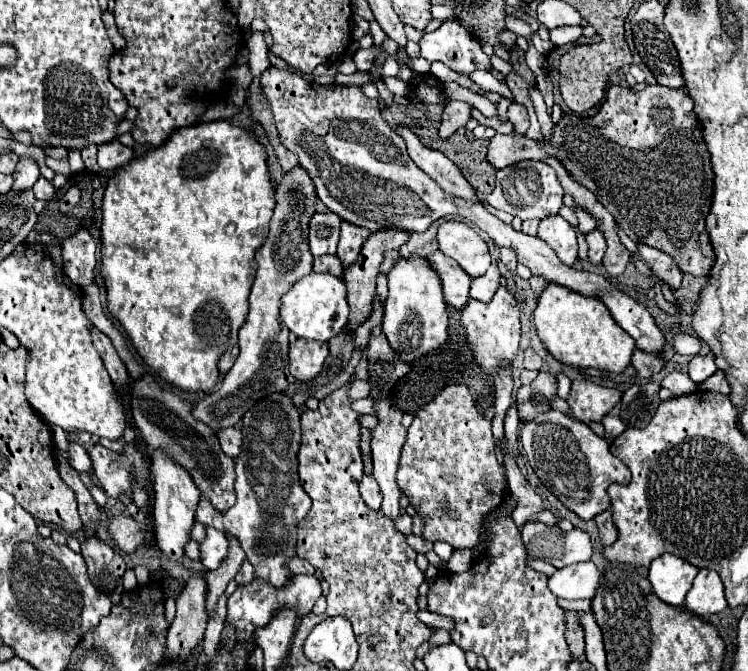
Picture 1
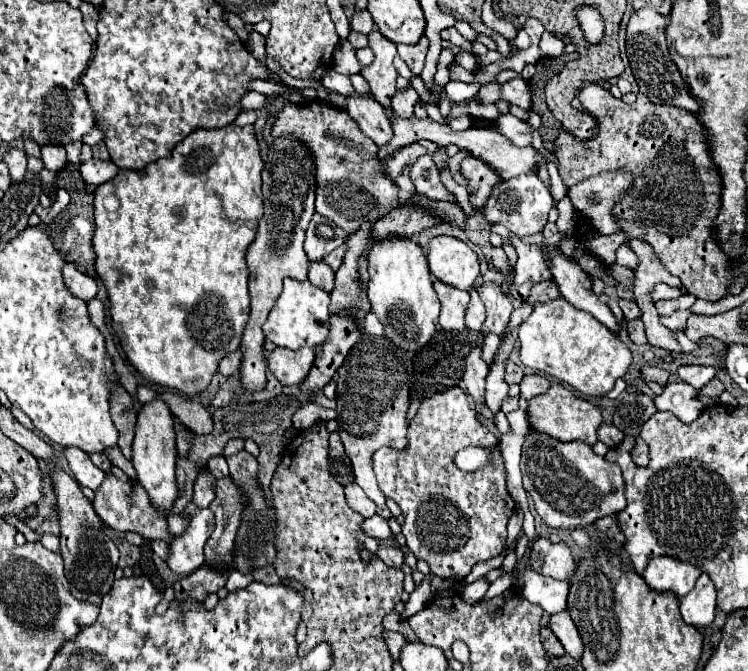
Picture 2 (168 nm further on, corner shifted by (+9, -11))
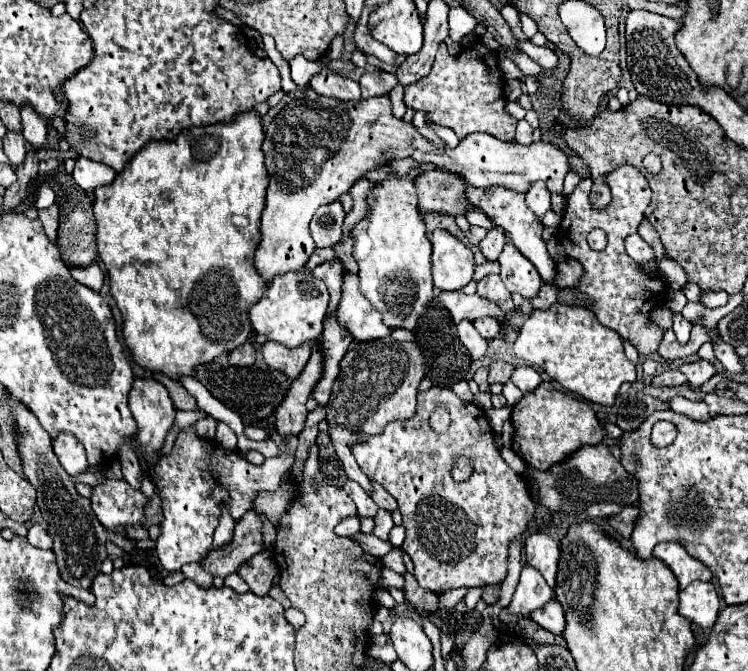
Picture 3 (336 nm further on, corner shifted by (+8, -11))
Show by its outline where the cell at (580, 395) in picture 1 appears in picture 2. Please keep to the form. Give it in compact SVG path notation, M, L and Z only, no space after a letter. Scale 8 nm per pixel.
M552 385L544 395L530 399L528 415L530 415L530 427L544 431L560 441L584 441L588 445L594 445L598 441L596 429L602 425L600 409L594 403L576 397L564 385Z

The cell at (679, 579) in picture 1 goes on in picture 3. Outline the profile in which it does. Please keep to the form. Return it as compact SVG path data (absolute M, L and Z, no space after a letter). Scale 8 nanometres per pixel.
M659 543L653 549L653 555L661 561L667 563L667 567L675 573L677 581L679 581L679 589L687 587L693 581L709 581L711 579L711 571L695 557L691 557L687 553L687 549L679 543Z

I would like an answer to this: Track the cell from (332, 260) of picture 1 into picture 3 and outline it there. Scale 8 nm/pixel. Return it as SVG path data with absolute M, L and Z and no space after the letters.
M333 259L333 261L325 261L321 265L317 265L313 269L313 275L317 279L323 279L327 289L329 289L329 313L335 313L337 309L337 303L339 303L339 295L341 295L341 273L343 273L343 265L339 259Z

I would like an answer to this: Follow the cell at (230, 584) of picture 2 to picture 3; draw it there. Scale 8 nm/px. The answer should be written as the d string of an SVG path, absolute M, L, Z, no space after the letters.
M237 573L227 575L227 577L225 577L225 585L227 585L227 587L231 587L233 591L237 591L237 593L245 593L245 591L249 591L247 583L245 583Z

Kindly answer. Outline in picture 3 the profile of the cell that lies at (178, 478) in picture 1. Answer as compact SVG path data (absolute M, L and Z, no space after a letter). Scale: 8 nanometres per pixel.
M135 379L129 391L129 409L139 425L137 443L145 449L145 463L151 465L159 459L155 453L163 447L167 431L175 421L175 407L165 389L155 379Z

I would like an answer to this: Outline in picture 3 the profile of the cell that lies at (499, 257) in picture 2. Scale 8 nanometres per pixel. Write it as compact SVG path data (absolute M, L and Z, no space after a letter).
M495 227L491 231L487 231L487 235L479 241L479 247L489 261L497 261L499 253L503 251L503 245L505 245L505 233Z

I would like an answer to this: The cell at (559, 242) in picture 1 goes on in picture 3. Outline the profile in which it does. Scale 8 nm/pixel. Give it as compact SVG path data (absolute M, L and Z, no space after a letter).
M507 243L499 255L499 277L505 283L505 287L511 293L519 293L527 299L533 299L539 293L541 287L541 277L535 271L533 263L529 263L529 259L525 259L511 243Z

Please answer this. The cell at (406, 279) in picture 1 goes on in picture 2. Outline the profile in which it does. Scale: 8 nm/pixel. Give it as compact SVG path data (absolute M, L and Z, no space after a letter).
M384 239L382 243L374 243L368 253L368 273L370 273L368 299L372 311L378 315L380 323L384 325L386 339L390 339L396 347L402 347L404 351L412 351L412 353L420 351L436 335L436 321L440 313L440 299L432 287L432 275L422 247L410 239Z

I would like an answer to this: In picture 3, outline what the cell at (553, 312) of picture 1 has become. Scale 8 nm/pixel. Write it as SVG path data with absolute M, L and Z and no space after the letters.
M553 303L545 311L535 309L519 329L513 351L529 365L541 367L567 391L599 405L613 405L621 383L635 381L635 365L625 357L619 333L603 327L585 307Z

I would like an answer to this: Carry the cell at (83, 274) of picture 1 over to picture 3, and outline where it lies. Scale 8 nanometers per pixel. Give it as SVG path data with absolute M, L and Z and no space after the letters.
M91 263L87 267L75 267L75 269L71 269L71 275L79 283L83 283L83 285L95 289L95 291L99 291L101 285L103 285L103 273L101 273L97 263Z

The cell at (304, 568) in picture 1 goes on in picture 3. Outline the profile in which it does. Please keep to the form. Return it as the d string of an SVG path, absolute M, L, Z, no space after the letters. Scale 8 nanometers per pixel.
M261 551L259 555L253 555L237 569L237 575L247 581L250 591L255 595L267 595L277 573L279 569L271 551Z

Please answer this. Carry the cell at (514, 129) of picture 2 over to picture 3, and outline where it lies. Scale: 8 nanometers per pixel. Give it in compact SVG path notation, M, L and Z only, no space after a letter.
M523 119L523 121L519 121L517 123L517 135L515 135L515 141L517 143L521 143L521 145L531 145L533 143L533 129L531 129L531 125Z

